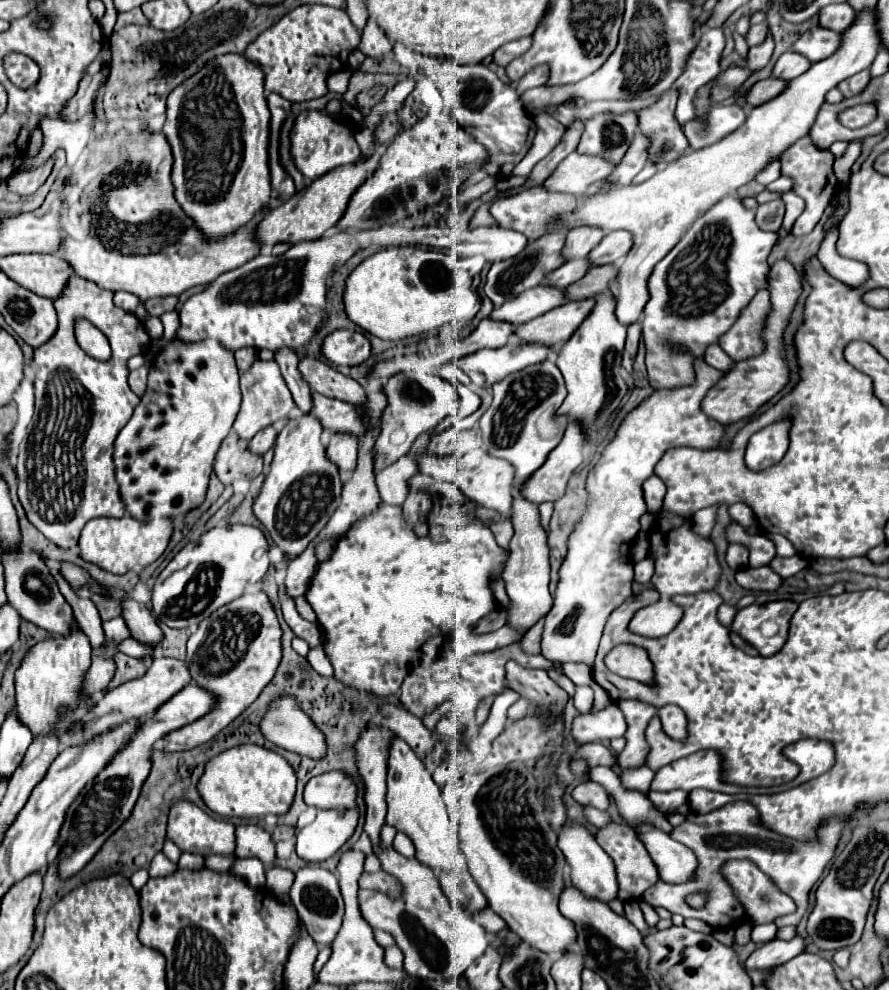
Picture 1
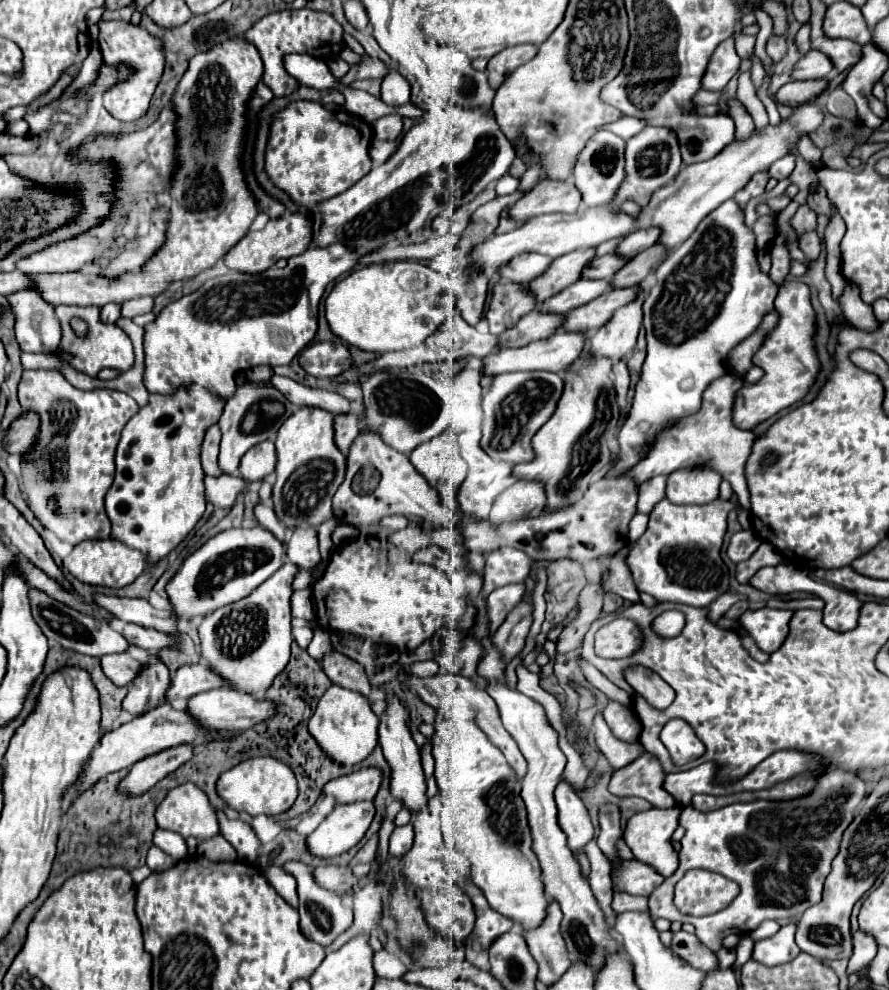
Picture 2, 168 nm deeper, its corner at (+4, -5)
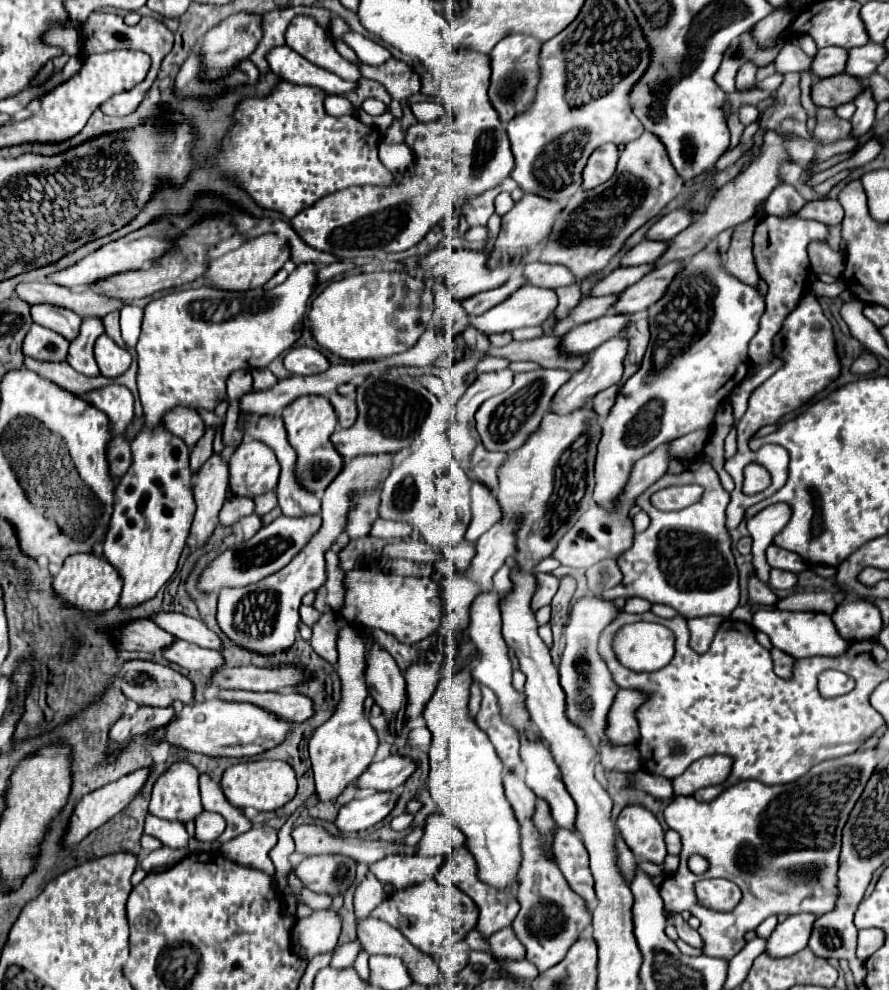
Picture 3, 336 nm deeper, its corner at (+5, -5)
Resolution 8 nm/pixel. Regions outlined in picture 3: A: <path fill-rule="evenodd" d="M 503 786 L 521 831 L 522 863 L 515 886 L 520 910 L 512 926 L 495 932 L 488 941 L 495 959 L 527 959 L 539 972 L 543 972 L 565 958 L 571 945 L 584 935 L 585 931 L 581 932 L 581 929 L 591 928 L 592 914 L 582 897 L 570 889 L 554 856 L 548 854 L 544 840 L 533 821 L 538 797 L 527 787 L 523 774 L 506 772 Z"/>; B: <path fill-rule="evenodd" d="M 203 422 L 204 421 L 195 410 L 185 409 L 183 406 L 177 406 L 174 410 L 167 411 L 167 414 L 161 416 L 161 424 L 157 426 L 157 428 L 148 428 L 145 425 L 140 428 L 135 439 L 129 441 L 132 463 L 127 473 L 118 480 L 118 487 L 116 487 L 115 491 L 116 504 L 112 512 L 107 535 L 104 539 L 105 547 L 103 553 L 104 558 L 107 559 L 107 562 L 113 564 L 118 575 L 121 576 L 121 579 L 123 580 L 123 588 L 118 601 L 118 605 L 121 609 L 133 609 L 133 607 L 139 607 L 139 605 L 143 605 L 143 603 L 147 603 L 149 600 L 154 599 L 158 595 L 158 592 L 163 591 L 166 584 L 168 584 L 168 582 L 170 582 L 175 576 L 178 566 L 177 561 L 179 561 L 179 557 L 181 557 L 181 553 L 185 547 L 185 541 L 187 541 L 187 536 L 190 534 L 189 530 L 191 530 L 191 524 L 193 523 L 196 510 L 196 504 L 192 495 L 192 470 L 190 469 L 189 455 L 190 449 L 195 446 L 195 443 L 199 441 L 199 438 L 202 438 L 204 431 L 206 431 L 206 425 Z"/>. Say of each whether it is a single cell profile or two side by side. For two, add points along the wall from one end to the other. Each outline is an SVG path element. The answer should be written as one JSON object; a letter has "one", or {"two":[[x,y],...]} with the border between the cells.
{"A":{"two":[[512,926],[516,938],[523,947],[525,958]]},"B":{"two":[[161,422],[169,431],[180,438],[189,449]]}}

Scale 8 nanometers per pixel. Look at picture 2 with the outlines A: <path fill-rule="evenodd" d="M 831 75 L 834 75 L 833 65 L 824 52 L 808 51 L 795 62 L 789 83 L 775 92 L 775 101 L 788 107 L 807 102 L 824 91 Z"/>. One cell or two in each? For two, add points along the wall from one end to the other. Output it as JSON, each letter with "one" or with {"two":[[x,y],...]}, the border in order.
{"A":{"two":[[826,78],[808,79],[790,80]]}}

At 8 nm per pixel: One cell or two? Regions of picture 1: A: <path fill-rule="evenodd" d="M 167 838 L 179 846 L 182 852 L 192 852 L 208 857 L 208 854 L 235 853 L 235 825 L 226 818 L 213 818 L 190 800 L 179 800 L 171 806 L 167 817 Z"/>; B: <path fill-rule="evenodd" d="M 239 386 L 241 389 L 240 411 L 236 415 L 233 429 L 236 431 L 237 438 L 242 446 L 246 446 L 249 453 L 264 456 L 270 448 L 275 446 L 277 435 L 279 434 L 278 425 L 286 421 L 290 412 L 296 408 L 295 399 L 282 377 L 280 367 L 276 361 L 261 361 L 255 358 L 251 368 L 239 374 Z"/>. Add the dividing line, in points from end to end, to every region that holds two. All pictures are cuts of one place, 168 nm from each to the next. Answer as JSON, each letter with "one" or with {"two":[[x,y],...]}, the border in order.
{"A":"one","B":{"two":[[275,426],[267,425],[263,427],[246,445]]}}

